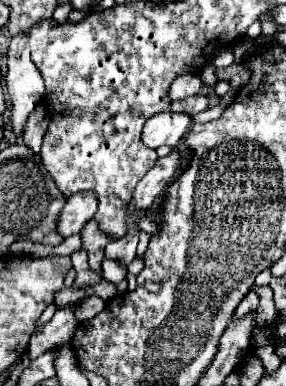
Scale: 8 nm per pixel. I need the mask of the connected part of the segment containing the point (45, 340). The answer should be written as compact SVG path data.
M73 302L65 308L59 308L55 312L55 316L43 324L29 340L29 356L35 358L39 356L41 352L45 352L45 348L53 346L53 344L61 344L61 342L69 342L71 334L69 332L75 332L77 330L77 318L75 318L75 308L79 306L79 302Z

